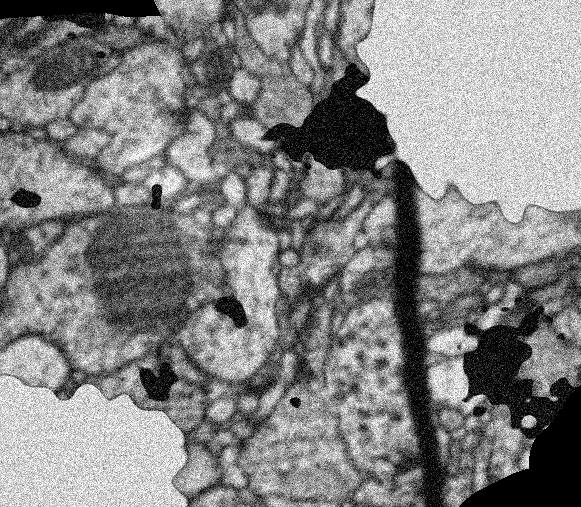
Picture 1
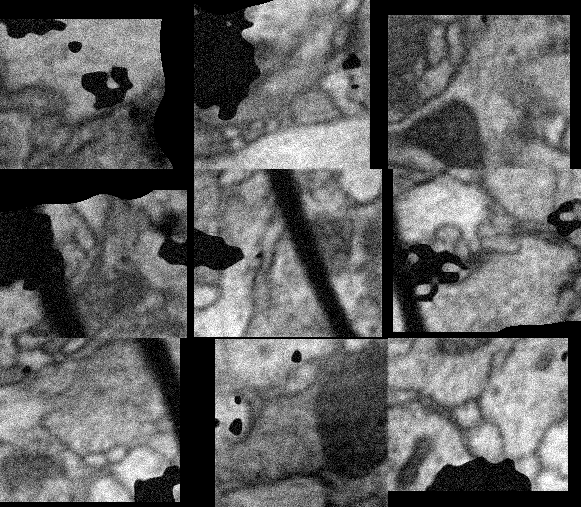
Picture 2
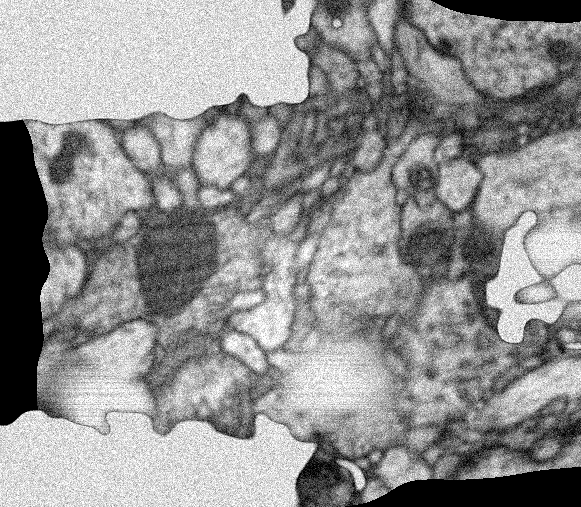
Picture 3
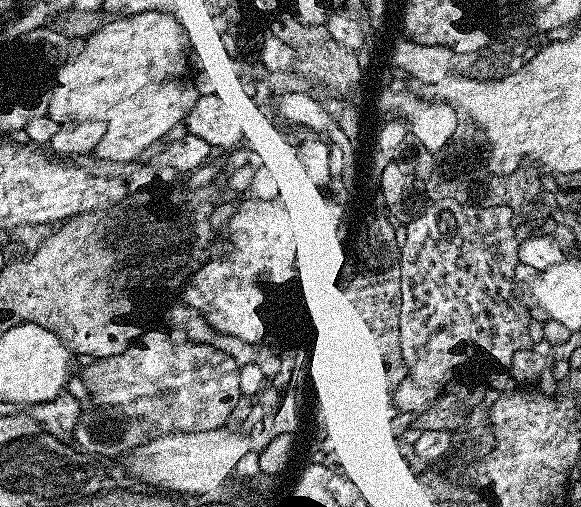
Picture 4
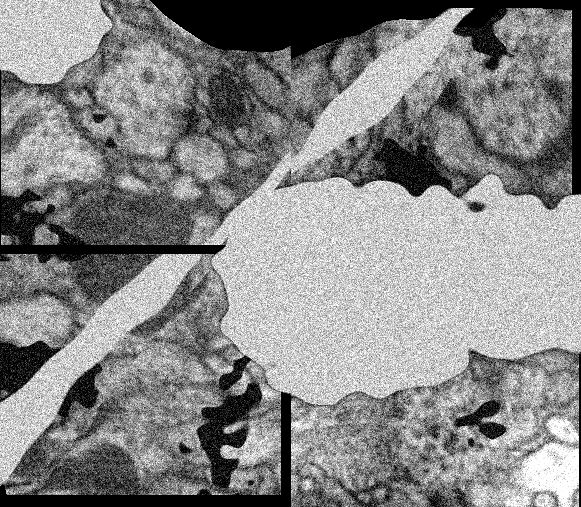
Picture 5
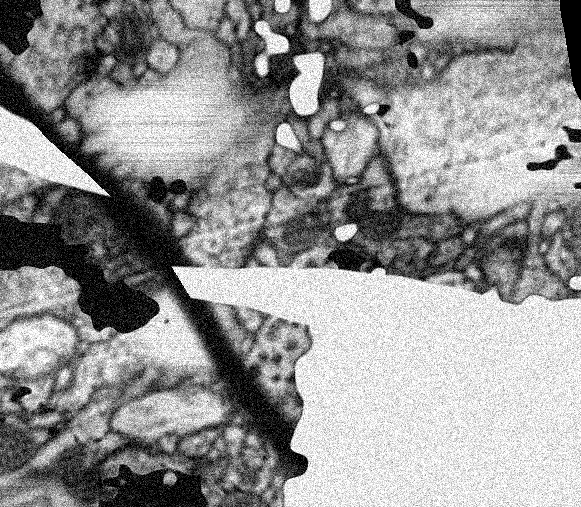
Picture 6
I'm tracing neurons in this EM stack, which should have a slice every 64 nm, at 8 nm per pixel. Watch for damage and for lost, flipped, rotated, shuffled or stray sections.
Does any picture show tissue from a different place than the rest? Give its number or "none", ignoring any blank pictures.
none

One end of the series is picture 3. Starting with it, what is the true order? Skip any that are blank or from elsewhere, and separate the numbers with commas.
3, 2, 5, 6, 1, 4

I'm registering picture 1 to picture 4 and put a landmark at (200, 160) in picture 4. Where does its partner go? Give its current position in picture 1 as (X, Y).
(177, 192)

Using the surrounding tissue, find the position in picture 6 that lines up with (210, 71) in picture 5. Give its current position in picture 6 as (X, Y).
(121, 8)

